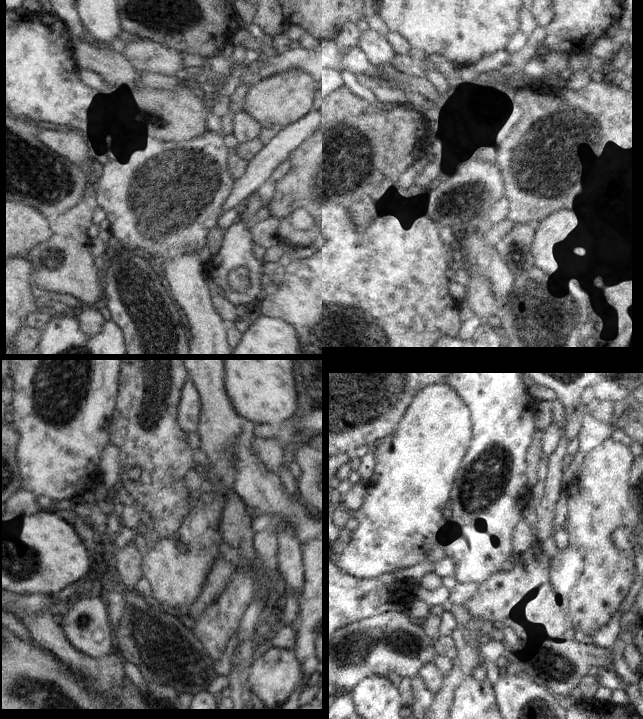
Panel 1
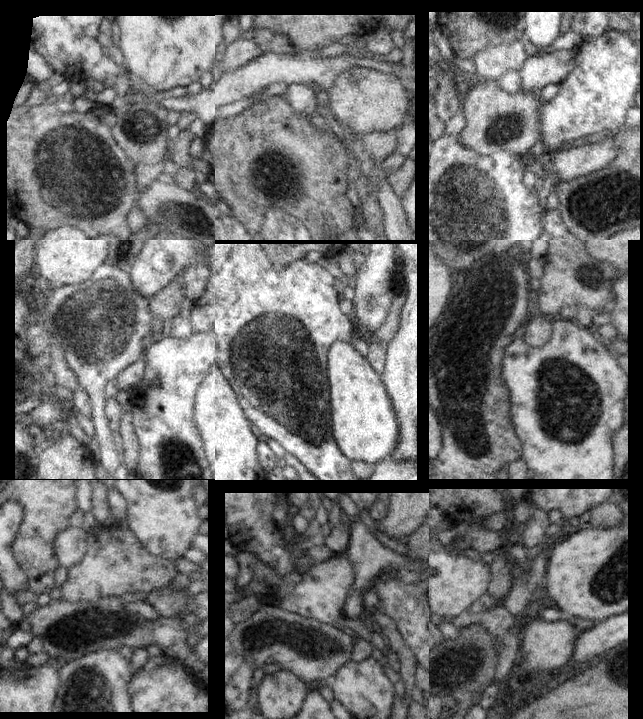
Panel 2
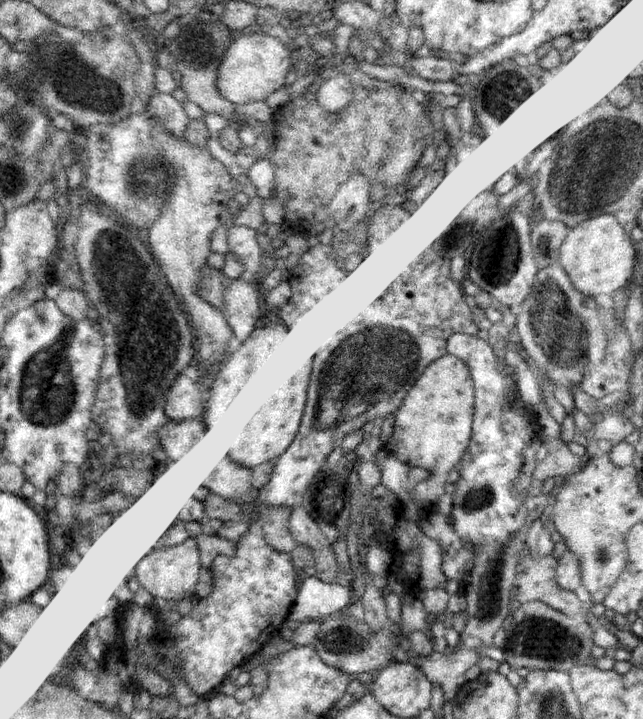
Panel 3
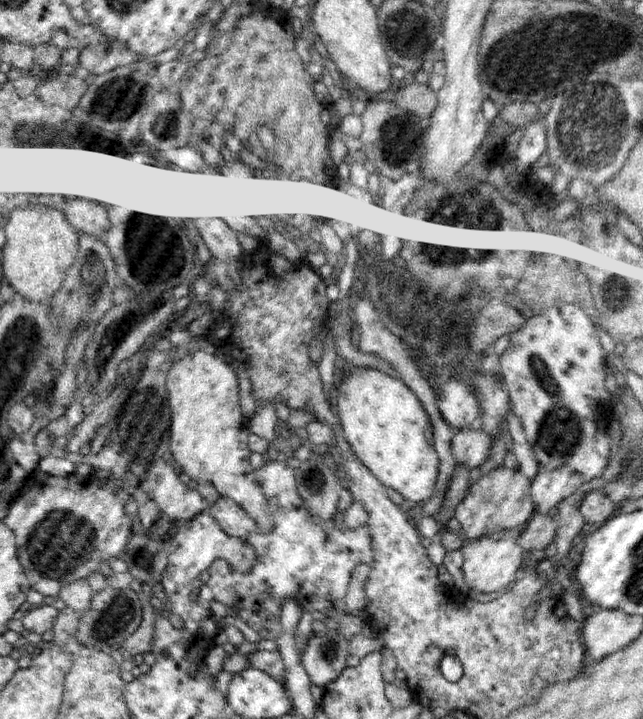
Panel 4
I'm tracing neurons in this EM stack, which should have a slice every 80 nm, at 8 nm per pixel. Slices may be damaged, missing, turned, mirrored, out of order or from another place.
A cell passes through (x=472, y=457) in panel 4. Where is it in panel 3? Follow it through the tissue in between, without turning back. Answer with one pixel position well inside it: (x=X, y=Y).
(x=186, y=444)

